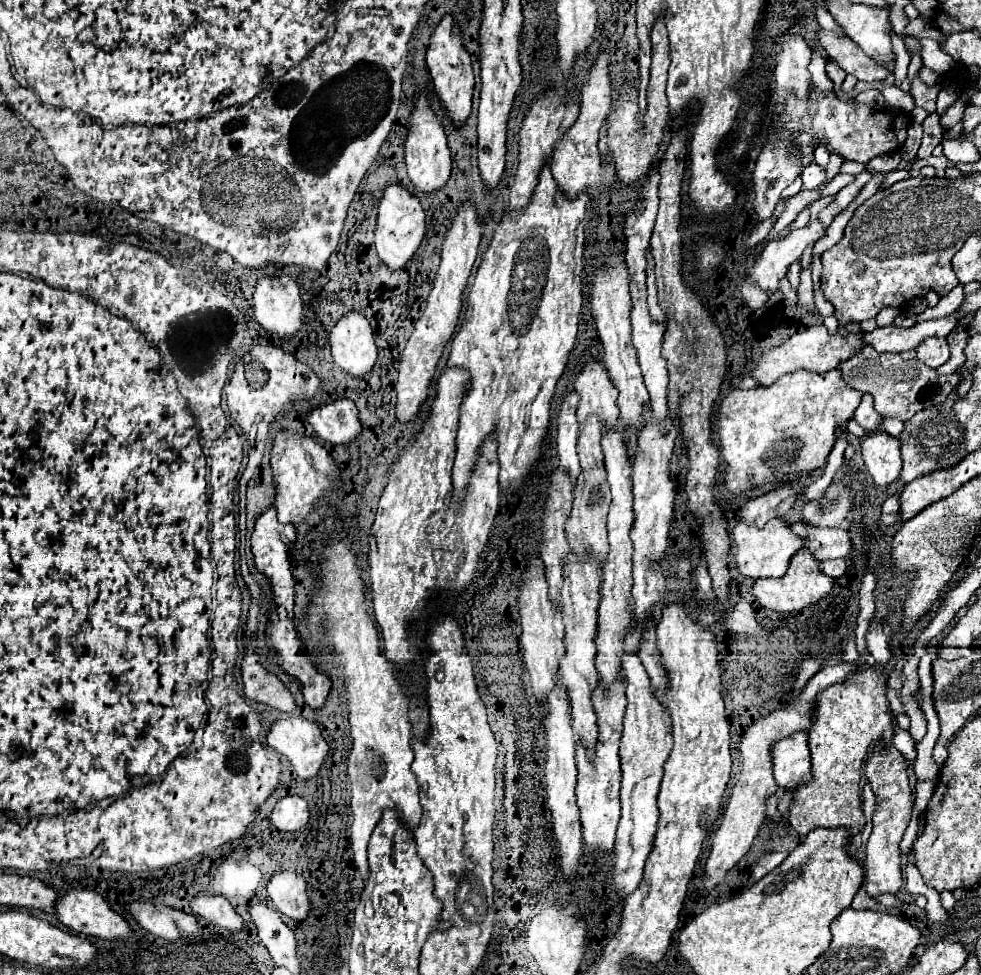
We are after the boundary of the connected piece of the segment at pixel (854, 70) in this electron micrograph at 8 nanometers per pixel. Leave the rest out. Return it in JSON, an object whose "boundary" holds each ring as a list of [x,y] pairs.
{"boundary":[[[821,32],[821,46],[827,56],[833,58],[847,74],[853,74],[857,80],[865,82],[883,82],[887,76],[893,76],[891,70],[867,58],[867,54],[849,38],[839,38],[835,32]]]}

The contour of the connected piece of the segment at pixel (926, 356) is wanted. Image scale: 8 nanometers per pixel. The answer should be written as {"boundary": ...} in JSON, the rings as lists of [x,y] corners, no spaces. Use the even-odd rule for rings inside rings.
{"boundary":[[[927,338],[919,348],[917,348],[917,358],[925,362],[929,368],[937,368],[949,360],[949,348],[945,338]]]}

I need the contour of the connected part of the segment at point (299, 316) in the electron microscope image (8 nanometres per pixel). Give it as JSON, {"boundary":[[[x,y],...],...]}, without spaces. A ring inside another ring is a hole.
{"boundary":[[[265,276],[257,282],[253,294],[253,312],[257,322],[275,338],[289,340],[299,334],[305,324],[305,308],[299,294],[299,286],[289,276]]]}

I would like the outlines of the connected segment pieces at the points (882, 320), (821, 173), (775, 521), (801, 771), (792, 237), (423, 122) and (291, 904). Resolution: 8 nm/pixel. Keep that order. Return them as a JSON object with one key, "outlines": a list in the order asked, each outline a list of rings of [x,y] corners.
{"outlines":[[[[895,307],[883,308],[875,318],[877,325],[879,327],[883,327],[892,324],[895,321],[895,319],[899,316],[901,311],[902,311],[901,308]]],[[[815,160],[809,162],[809,166],[803,168],[801,172],[801,178],[803,178],[803,188],[801,190],[813,190],[821,184],[821,180],[825,180],[827,176],[827,170],[823,166],[819,166]]],[[[775,516],[771,518],[763,528],[747,522],[739,522],[733,530],[733,544],[735,544],[735,554],[733,560],[737,562],[739,570],[743,576],[751,578],[779,578],[787,572],[793,554],[805,546],[805,540],[791,532],[789,524],[781,518]]],[[[795,732],[773,746],[773,776],[781,788],[797,788],[811,782],[807,732]]],[[[819,216],[803,228],[789,232],[783,240],[771,240],[763,254],[759,256],[757,264],[751,268],[751,280],[767,290],[775,292],[779,282],[787,276],[787,270],[793,262],[801,262],[801,254],[817,244],[825,236],[825,226],[821,224]]],[[[425,94],[419,96],[415,112],[411,114],[409,122],[411,122],[411,132],[409,132],[407,140],[405,140],[405,164],[407,164],[409,178],[411,178],[411,182],[415,184],[415,188],[419,192],[423,192],[423,194],[437,192],[451,178],[451,164],[453,164],[453,160],[451,160],[449,146],[447,146],[447,136],[445,136],[441,124],[437,122],[435,114],[429,110]]],[[[293,872],[275,874],[267,884],[267,896],[281,914],[293,920],[305,920],[311,912],[307,882],[299,874]]]]}

